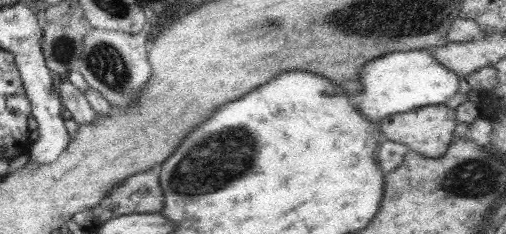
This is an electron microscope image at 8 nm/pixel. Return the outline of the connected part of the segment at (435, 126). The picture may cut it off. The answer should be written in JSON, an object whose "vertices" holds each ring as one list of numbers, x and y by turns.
{"vertices":[[442,103,385,116,385,118,378,121,378,128,384,139,405,144,409,151,413,151,415,154,423,156,423,158,439,158,443,156,452,141,453,130,455,130,457,122,455,110,447,108]]}

